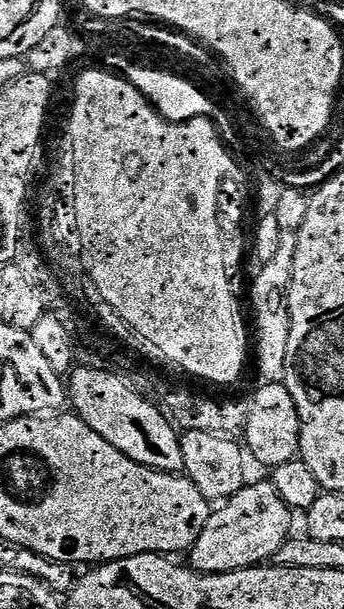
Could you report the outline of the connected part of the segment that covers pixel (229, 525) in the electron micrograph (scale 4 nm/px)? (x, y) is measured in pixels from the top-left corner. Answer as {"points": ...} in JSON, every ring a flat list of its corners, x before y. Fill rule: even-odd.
{"points":[[252,481,212,513,199,541,189,551,189,565,200,574,224,574,266,563,289,541,291,518,293,511,277,492,274,481]]}

